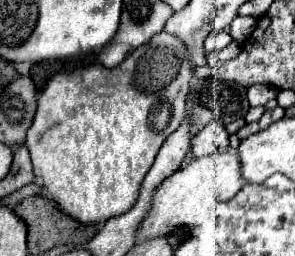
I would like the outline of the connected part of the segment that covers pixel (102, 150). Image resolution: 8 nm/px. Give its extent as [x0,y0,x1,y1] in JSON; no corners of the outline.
[26,30,194,224]

